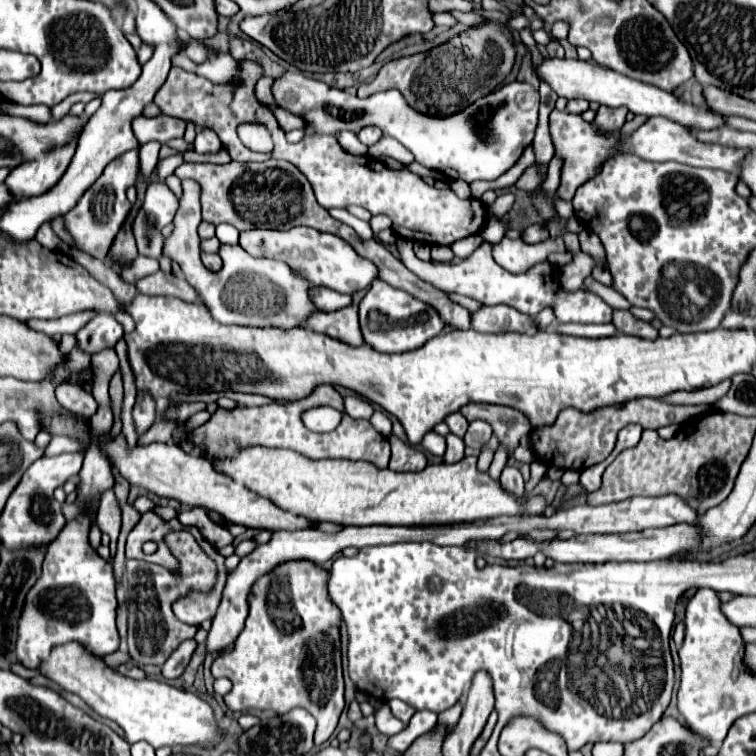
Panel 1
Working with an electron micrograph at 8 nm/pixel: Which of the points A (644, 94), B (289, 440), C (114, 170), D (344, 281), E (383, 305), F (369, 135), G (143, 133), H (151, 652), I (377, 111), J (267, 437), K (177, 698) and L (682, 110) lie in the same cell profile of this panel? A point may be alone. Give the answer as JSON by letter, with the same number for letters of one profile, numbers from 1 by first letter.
{"A":1,"B":2,"C":3,"D":4,"E":5,"F":6,"G":7,"H":8,"I":9,"J":2,"K":10,"L":1}

